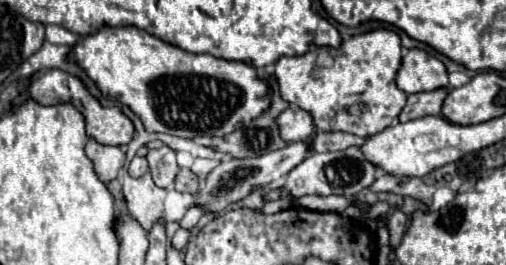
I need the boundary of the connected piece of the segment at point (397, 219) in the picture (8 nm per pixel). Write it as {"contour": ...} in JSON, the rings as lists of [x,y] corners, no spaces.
{"contour":[[[395,210],[393,212],[393,216],[389,220],[389,226],[387,226],[389,228],[389,234],[391,234],[391,242],[389,242],[391,248],[395,248],[401,242],[403,232],[405,232],[405,226],[407,226],[407,220],[409,220],[409,216],[405,212],[401,212],[401,210]]]}

